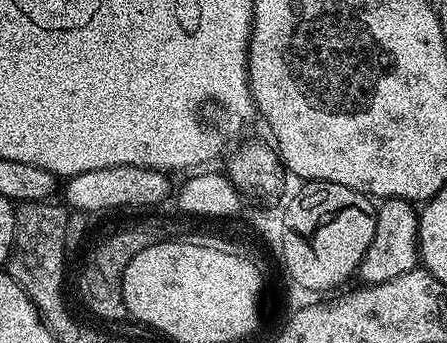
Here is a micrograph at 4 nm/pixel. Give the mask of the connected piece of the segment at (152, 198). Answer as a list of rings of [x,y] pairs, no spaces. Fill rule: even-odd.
[[[108,167],[91,169],[66,178],[63,183],[64,202],[73,211],[94,213],[93,211],[117,211],[120,207],[153,207],[165,198],[170,198],[170,176],[163,171],[146,167]]]

